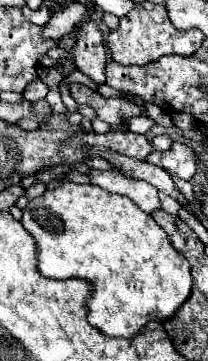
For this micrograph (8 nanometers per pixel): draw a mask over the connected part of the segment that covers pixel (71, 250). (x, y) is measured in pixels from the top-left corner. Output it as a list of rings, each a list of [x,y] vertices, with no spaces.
[[[72,181],[62,183],[60,187],[46,191],[42,197],[32,199],[28,203],[28,207],[24,209],[24,217],[22,217],[22,225],[26,227],[26,231],[38,241],[38,271],[48,277],[48,279],[84,279],[92,285],[92,295],[86,301],[88,307],[88,323],[92,323],[92,327],[96,327],[100,333],[108,335],[108,337],[134,337],[136,333],[140,333],[140,329],[148,323],[148,321],[168,321],[176,315],[176,311],[182,307],[182,303],[190,297],[192,291],[192,277],[190,277],[190,265],[184,259],[184,255],[180,255],[170,243],[168,237],[164,235],[164,231],[158,227],[158,223],[144,213],[136,203],[132,203],[128,197],[118,195],[118,193],[108,193],[96,185],[78,185]]]

